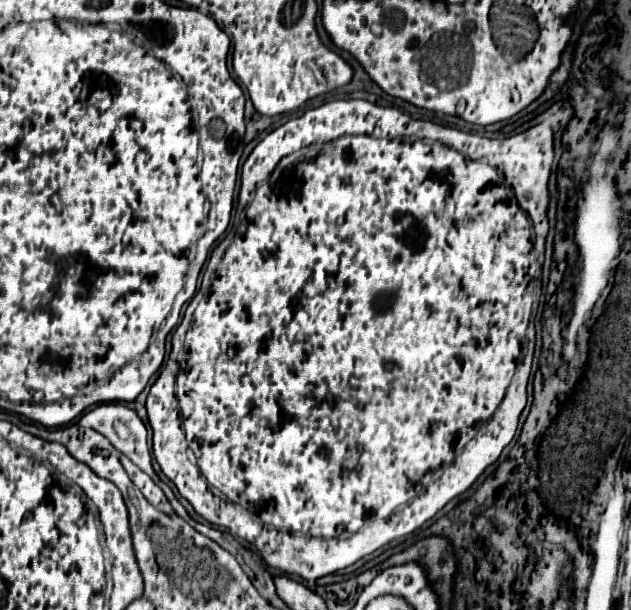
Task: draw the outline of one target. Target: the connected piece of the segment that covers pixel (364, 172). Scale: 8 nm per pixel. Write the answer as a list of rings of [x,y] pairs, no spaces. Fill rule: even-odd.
[[[362,99],[327,102],[264,137],[243,164],[235,233],[229,233],[210,253],[205,276],[209,279],[215,274],[215,278],[193,314],[183,354],[169,356],[145,403],[153,428],[155,460],[193,510],[207,522],[223,526],[253,544],[267,566],[315,580],[351,566],[395,538],[411,534],[451,498],[465,492],[513,440],[519,414],[527,404],[527,380],[536,341],[534,321],[529,324],[531,282],[539,270],[537,260],[544,259],[549,231],[547,180],[551,162],[553,132],[547,124],[537,124],[511,138],[491,139],[431,120],[413,120],[399,108]],[[449,200],[451,204],[457,200],[457,206],[449,206]],[[439,468],[443,472],[437,480],[425,478],[425,474],[435,474]]]

